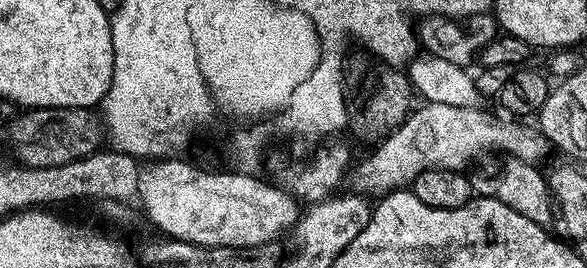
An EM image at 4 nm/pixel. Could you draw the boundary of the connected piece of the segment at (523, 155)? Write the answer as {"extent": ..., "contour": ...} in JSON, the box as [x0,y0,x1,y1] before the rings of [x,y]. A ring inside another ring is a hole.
{"extent":[346,102,550,199],"contour":[[[427,102],[421,106],[421,109],[413,108],[399,129],[395,129],[389,137],[379,142],[373,148],[376,150],[365,161],[357,160],[351,166],[346,177],[347,184],[352,184],[349,185],[351,192],[369,199],[379,199],[385,193],[394,193],[397,189],[411,186],[413,179],[422,175],[422,171],[427,169],[464,171],[469,168],[468,161],[476,163],[489,155],[507,155],[523,161],[540,163],[540,160],[550,153],[550,146],[544,134],[540,132],[539,128],[532,126],[531,129],[528,123],[521,123],[516,119],[505,119],[503,116],[495,117],[492,113],[486,113],[485,108],[482,107],[458,107],[436,102]]]}

